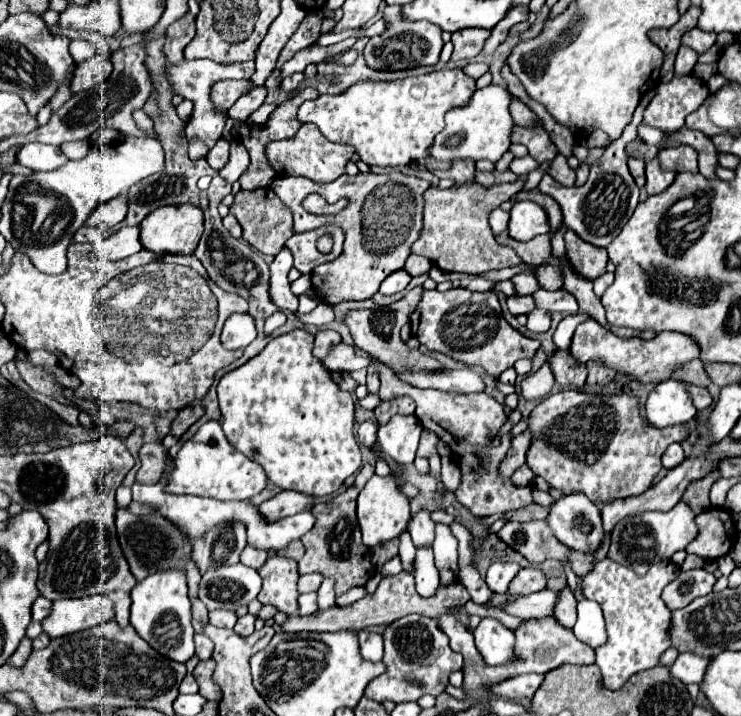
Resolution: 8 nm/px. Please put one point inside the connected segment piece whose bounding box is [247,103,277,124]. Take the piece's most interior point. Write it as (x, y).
(260, 116)

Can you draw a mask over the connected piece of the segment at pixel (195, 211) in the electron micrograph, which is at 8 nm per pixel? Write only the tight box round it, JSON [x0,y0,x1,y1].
[141,204,203,254]

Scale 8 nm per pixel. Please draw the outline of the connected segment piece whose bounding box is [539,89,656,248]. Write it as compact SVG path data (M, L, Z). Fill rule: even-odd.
M656 89L646 93L633 114L633 122L625 128L623 136L619 140L615 140L605 152L603 156L591 164L591 172L589 178L583 186L561 186L559 182L555 182L549 174L543 176L543 180L539 182L539 190L543 194L549 194L551 198L555 198L563 210L563 222L569 230L573 230L579 238L587 240L589 244L597 246L597 248L607 248L623 230L623 226L627 224L627 220L631 218L635 206L639 204L639 188L633 180L633 176L629 174L627 168L627 154L625 154L625 144L631 142L635 138L635 126L642 122L643 114L656 94Z

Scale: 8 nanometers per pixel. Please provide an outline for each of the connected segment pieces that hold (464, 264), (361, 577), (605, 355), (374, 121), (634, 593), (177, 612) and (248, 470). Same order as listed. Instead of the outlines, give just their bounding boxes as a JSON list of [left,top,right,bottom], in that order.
[[413,176,525,274],[299,464,375,594],[571,320,699,382],[299,70,475,166],[581,558,677,688],[131,572,195,662],[163,420,267,500]]

